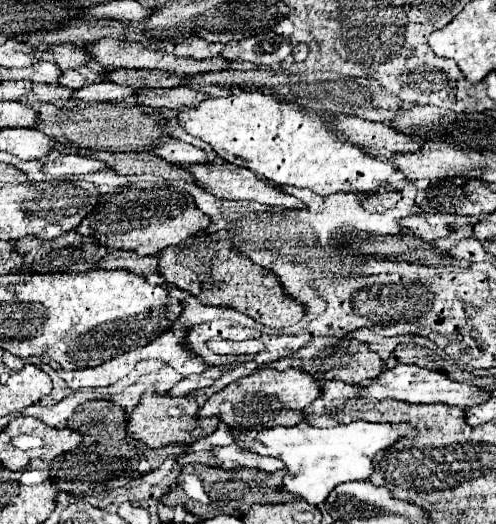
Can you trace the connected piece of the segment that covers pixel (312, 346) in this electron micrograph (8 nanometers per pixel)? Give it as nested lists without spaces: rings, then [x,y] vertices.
[[[319,336],[319,338],[311,338],[303,348],[299,348],[295,354],[279,358],[277,362],[271,362],[267,366],[283,370],[283,368],[301,368],[305,372],[309,372],[311,376],[315,376],[317,380],[341,380],[347,384],[359,384],[365,386],[369,384],[373,378],[377,378],[383,368],[381,368],[381,360],[377,356],[377,352],[373,352],[367,344],[357,342],[353,338],[331,338],[331,336]]]

